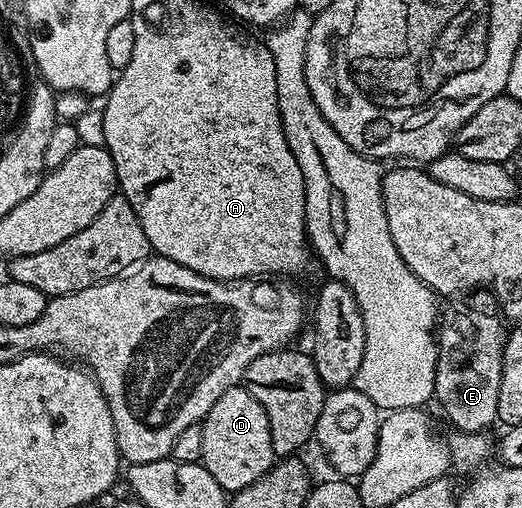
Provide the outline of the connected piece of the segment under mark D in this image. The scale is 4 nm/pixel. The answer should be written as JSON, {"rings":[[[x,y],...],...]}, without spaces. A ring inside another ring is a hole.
{"rings":[[[242,385],[225,391],[221,400],[209,408],[201,425],[205,436],[201,465],[225,492],[249,488],[249,484],[261,480],[261,476],[265,476],[265,472],[275,465],[277,456],[273,452],[269,416],[265,416],[265,408],[257,404],[257,400],[253,400]]]}

